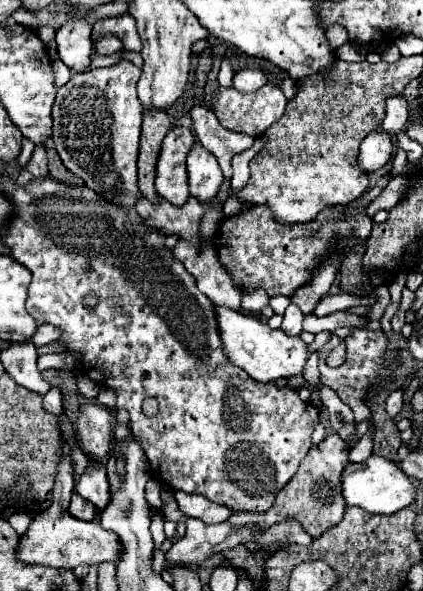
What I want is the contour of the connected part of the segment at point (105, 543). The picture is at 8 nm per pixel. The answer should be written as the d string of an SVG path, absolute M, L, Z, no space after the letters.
M64 443L64 459L56 477L56 487L52 491L52 505L46 511L40 511L38 515L32 517L32 523L28 531L20 537L18 547L16 547L16 559L24 565L46 565L46 567L56 567L56 569L74 569L82 563L102 563L102 561L118 561L120 557L120 547L118 539L114 533L102 529L100 523L94 521L82 521L76 517L70 517L68 513L68 503L74 487L74 477L72 477L72 461L70 461L70 451L68 445Z

